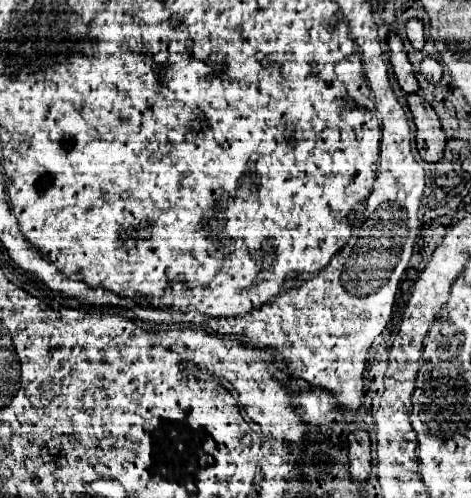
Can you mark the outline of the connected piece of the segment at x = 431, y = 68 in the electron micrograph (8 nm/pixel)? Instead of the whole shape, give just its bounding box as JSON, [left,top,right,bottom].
[421,58,441,84]

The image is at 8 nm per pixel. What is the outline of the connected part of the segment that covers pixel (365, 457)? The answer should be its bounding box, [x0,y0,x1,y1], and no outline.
[347,430,371,482]

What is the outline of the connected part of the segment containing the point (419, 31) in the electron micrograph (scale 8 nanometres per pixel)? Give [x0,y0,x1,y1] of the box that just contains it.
[407,18,425,50]

